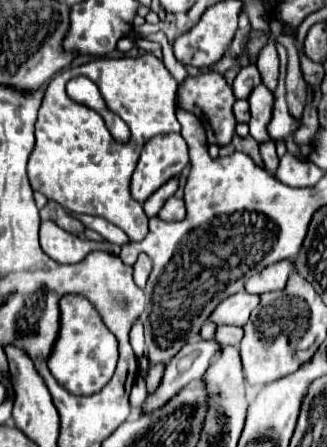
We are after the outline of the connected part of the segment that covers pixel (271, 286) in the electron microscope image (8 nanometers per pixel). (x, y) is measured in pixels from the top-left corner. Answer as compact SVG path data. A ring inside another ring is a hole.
M284 259L282 263L274 263L274 265L266 267L264 271L260 271L258 275L250 277L246 283L246 291L262 295L268 291L282 289L282 287L286 287L286 281L292 271L294 271L294 263L290 259Z

